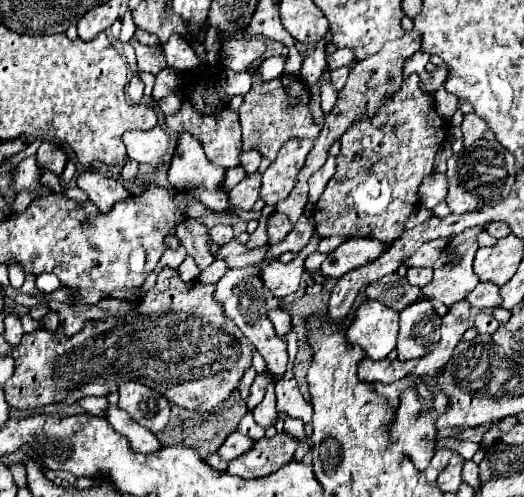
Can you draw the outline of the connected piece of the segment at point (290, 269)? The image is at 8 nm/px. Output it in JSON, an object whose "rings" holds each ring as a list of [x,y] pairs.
{"rings":[[[314,233],[310,243],[304,247],[304,251],[290,263],[282,263],[282,261],[270,261],[266,265],[262,265],[260,277],[264,287],[274,295],[284,299],[286,295],[294,293],[300,289],[300,277],[304,273],[304,261],[318,251],[318,243],[322,241],[322,235]]]}

